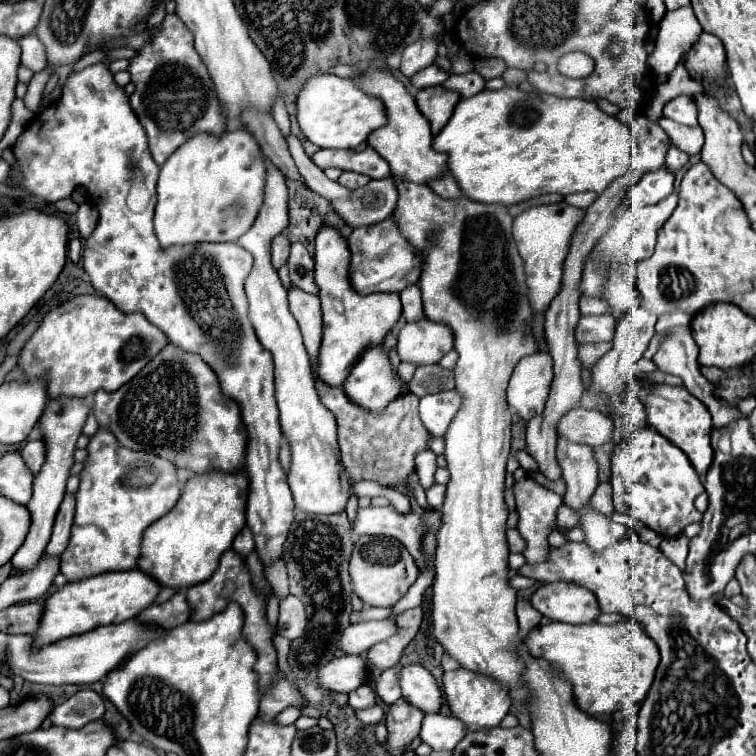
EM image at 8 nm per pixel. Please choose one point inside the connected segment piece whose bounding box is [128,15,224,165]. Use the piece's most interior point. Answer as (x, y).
(174, 98)

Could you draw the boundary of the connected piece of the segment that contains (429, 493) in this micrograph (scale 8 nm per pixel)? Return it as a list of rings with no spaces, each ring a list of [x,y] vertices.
[[[434,483],[430,489],[426,489],[426,499],[428,499],[428,505],[430,509],[440,509],[442,501],[444,501],[444,495],[446,495],[446,485],[438,485]]]

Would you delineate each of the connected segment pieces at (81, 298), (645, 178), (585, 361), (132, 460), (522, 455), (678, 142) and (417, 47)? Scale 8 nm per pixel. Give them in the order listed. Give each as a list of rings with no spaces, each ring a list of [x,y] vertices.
[[[78,295],[52,309],[18,355],[18,367],[30,379],[44,379],[48,397],[84,399],[96,391],[116,391],[128,383],[164,345],[166,335],[142,313],[122,313],[102,295]]]
[[[664,165],[662,171],[652,171],[650,175],[642,175],[630,191],[626,191],[626,199],[632,207],[654,205],[666,199],[674,191],[674,173]]]
[[[612,342],[590,343],[590,345],[578,345],[578,359],[584,367],[594,367],[594,363],[610,351]]]
[[[100,429],[88,443],[88,459],[80,475],[82,477],[80,489],[76,493],[76,517],[72,525],[72,537],[66,551],[62,553],[60,571],[68,577],[68,581],[80,581],[110,571],[134,569],[140,555],[140,541],[144,529],[162,515],[166,515],[180,499],[182,487],[176,477],[176,467],[156,455],[120,447],[114,435],[110,435],[110,431]]]
[[[520,450],[516,453],[516,458],[520,463],[520,466],[525,469],[526,471],[532,470],[532,471],[538,471],[538,464],[536,461],[527,453],[527,451]]]
[[[666,117],[660,119],[660,127],[670,133],[672,143],[674,143],[678,149],[682,149],[684,153],[696,155],[696,153],[702,149],[704,133],[702,133],[700,127],[688,127],[688,125],[676,123],[676,121],[666,119]]]
[[[430,37],[430,39],[420,39],[408,45],[402,53],[402,65],[400,71],[404,77],[412,77],[416,71],[428,67],[434,63],[436,57],[436,45],[440,37]]]

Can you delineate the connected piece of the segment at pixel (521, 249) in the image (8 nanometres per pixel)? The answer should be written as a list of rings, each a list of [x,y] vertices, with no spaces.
[[[564,201],[556,205],[532,207],[514,219],[512,235],[518,253],[522,255],[524,261],[526,287],[530,295],[530,307],[534,307],[534,313],[544,313],[550,301],[558,295],[562,283],[562,263],[566,259],[572,235],[582,219],[584,219],[584,211],[570,207]]]

